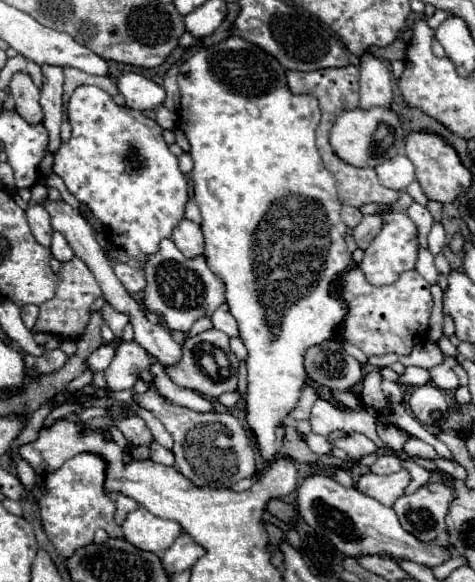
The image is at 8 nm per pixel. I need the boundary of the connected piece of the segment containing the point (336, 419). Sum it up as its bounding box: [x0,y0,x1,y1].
[310,399,386,447]

